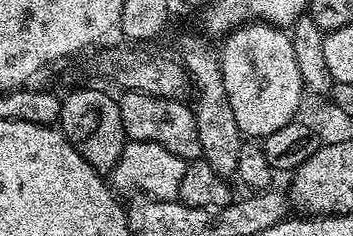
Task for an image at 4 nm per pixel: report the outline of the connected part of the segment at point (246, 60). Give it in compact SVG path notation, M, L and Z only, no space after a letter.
M248 23L226 34L224 41L227 42L223 45L223 53L221 49L221 64L225 91L229 99L229 107L233 107L233 115L239 124L240 133L251 139L262 139L296 120L298 113L295 112L299 109L299 100L303 97L305 86L297 67L297 59L293 55L290 36L282 28L274 25Z

